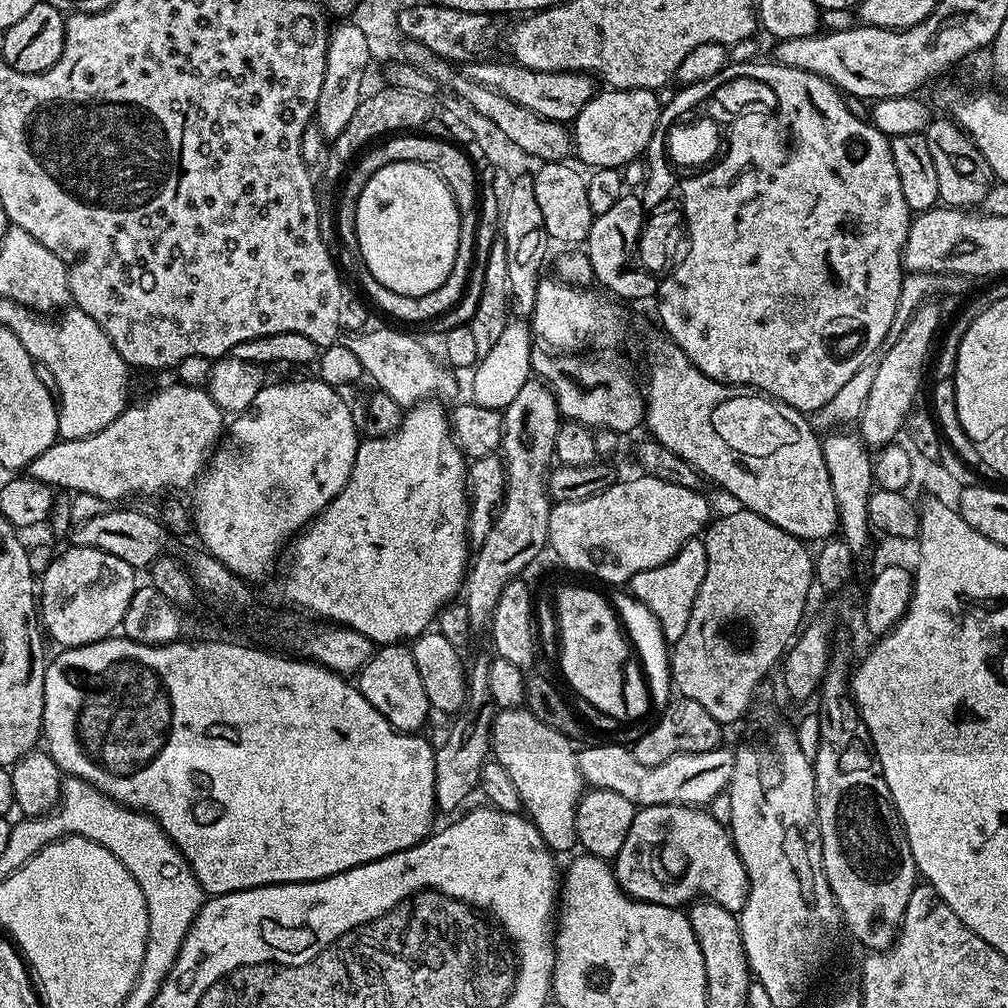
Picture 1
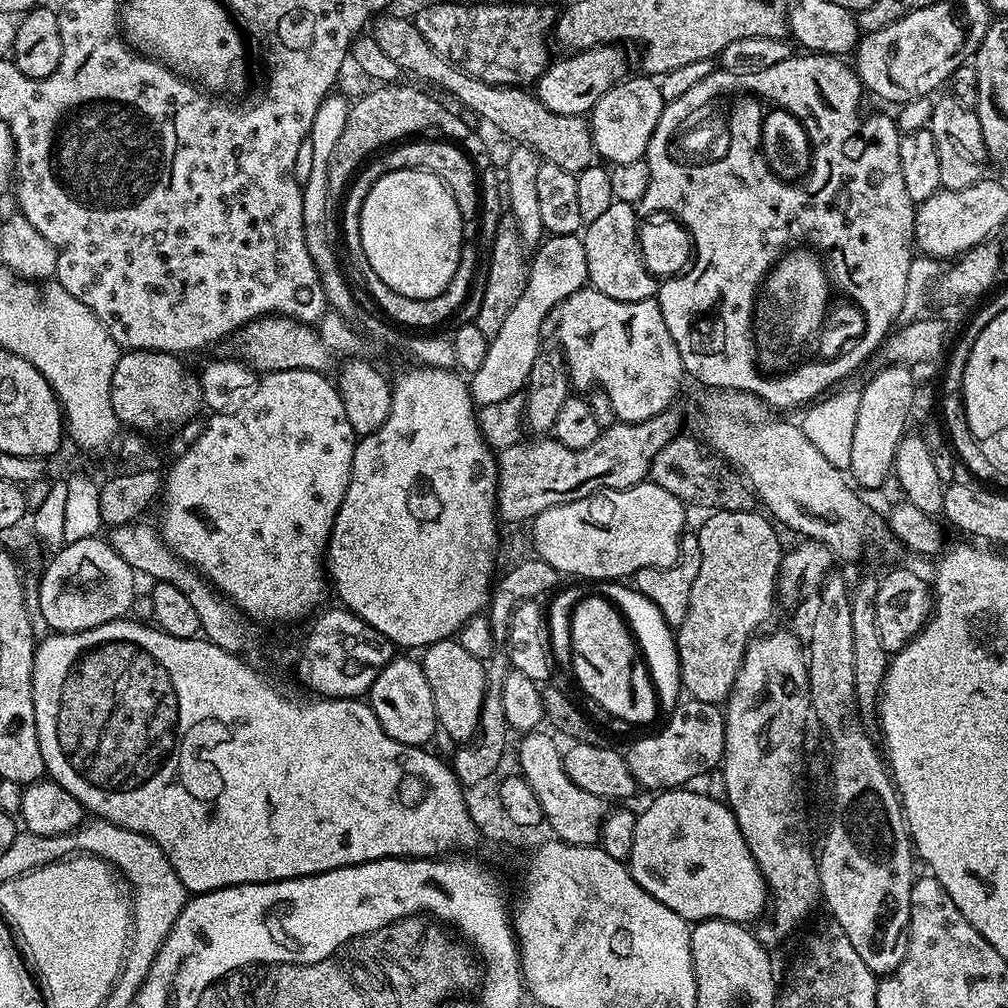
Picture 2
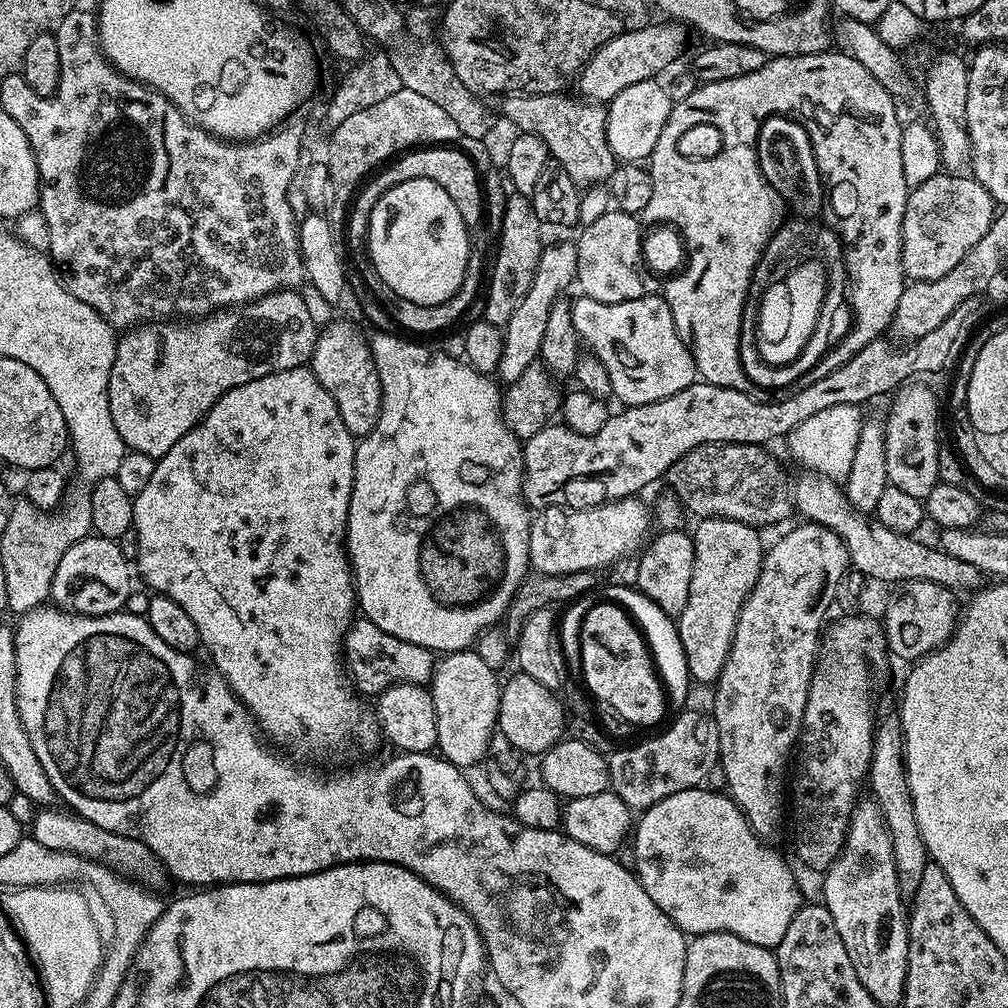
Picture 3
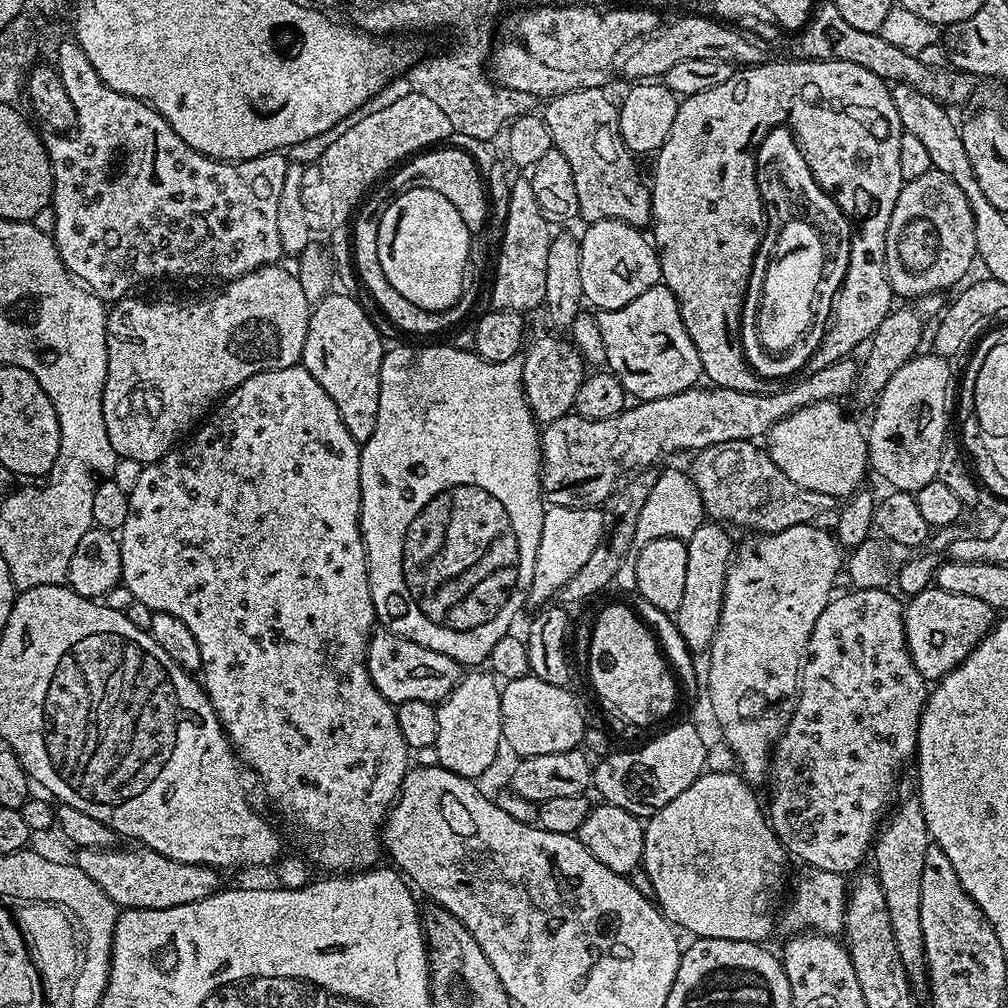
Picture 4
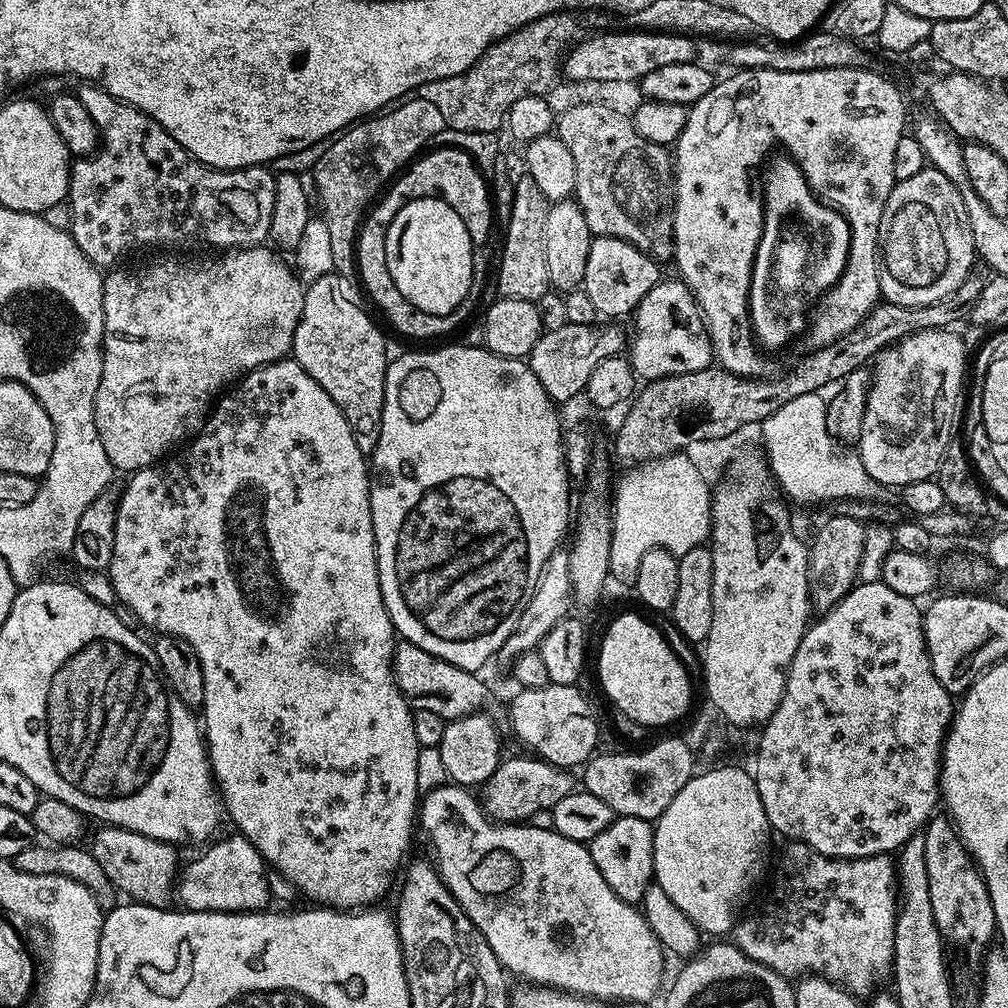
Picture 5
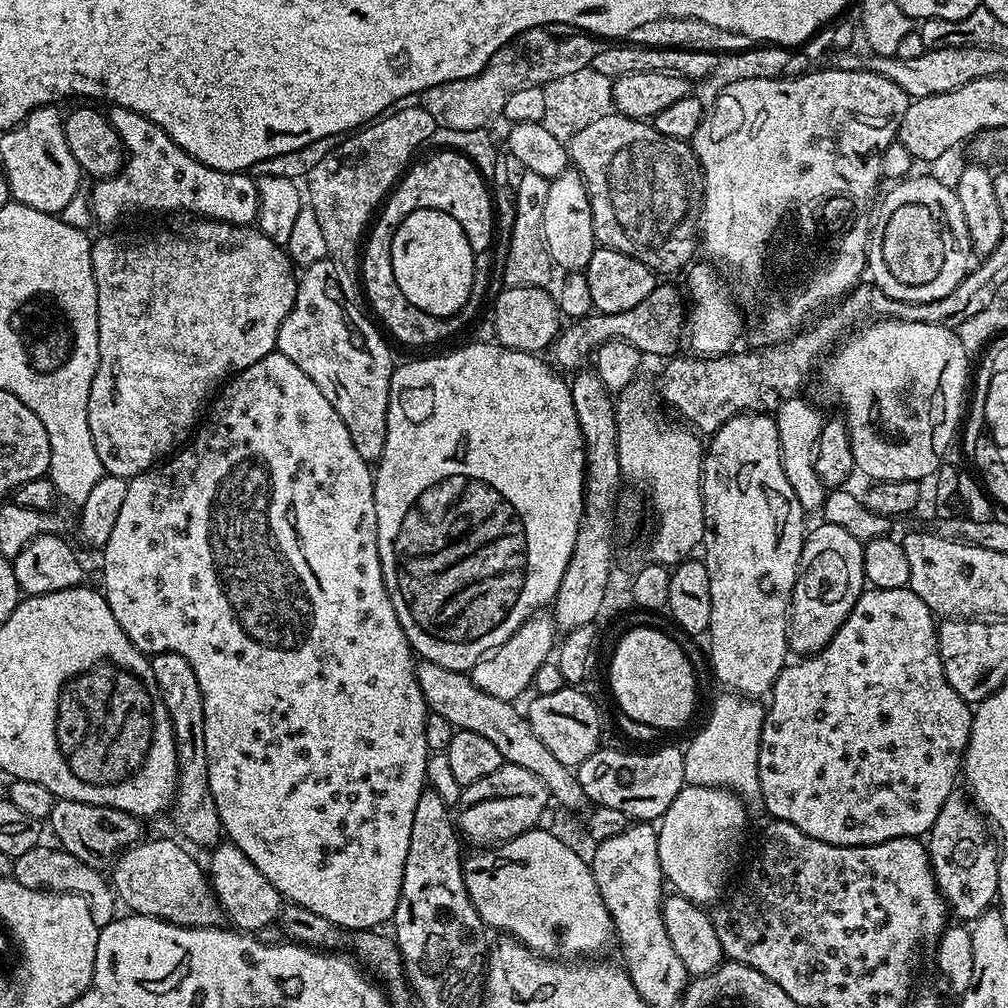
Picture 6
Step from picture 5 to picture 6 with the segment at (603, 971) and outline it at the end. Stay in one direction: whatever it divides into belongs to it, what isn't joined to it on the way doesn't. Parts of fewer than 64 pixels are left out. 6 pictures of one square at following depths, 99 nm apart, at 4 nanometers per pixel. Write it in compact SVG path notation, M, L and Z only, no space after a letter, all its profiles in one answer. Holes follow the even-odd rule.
M535 827L503 844L473 851L476 852L473 856L465 855L462 861L466 890L485 926L497 928L505 937L519 940L537 956L565 962L575 958L592 958L595 952L613 943L612 919L606 910L606 902L602 902L602 894L598 894L598 882L594 882L589 861L585 857L583 860L566 841L559 840L556 835L555 831L544 832Z

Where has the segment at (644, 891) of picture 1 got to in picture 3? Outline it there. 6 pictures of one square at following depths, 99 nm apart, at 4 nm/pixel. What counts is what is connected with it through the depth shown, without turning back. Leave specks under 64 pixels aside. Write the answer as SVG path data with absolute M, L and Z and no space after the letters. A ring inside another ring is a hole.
M708 786L691 788L690 790L682 790L678 794L670 794L670 798L662 798L662 802L643 809L641 816L644 817L641 820L639 817L634 828L634 840L636 836L634 871L636 877L640 879L640 884L646 890L646 894L650 894L650 898L654 898L658 910L665 912L680 927L681 932L689 937L701 936L707 932L725 932L726 934L734 934L738 938L746 938L746 942L754 942L754 946L775 950L782 938L785 937L790 922L793 922L794 916L798 914L802 905L800 888L796 885L796 876L792 873L791 866L768 845L771 843L765 842L757 836L756 831L750 827L747 818L742 814L740 807L732 801L731 796L723 791L720 792L711 792Z

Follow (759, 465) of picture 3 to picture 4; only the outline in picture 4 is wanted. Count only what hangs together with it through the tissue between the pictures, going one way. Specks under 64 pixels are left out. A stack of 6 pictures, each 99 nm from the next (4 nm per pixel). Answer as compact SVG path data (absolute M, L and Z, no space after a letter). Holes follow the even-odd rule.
M736 441L701 449L695 455L690 475L709 519L724 524L732 522L750 532L772 535L813 525L810 523L835 511L838 502L834 496L798 486L775 466L763 447L758 447L753 441Z

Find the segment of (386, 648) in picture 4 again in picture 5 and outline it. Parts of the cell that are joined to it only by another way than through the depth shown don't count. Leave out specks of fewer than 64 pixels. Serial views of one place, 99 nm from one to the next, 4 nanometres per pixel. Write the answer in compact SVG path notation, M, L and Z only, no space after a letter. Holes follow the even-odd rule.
M400 640L392 653L392 673L396 675L396 685L416 712L430 710L445 722L477 715L488 700L488 688L477 673L462 670L434 654L426 654L426 650L408 640Z

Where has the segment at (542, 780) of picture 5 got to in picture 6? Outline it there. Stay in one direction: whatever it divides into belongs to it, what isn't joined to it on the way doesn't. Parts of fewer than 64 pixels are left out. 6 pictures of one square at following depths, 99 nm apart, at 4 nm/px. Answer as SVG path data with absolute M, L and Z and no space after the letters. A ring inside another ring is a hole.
M502 765L494 774L478 778L478 782L467 785L460 796L460 813L455 813L454 820L458 832L472 846L495 846L536 827L538 816L550 804L548 788L522 766Z

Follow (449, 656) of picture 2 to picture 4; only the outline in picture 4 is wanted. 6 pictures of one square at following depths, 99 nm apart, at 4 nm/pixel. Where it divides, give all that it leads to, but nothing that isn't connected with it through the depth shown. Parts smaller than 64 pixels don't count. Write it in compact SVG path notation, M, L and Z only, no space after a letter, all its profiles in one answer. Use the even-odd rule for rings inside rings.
M484 670L469 671L472 672L469 676L468 673L461 675L454 691L436 708L438 738L434 745L435 763L471 781L475 781L476 776L482 775L495 762L500 748L502 752L500 688L487 671L480 671Z

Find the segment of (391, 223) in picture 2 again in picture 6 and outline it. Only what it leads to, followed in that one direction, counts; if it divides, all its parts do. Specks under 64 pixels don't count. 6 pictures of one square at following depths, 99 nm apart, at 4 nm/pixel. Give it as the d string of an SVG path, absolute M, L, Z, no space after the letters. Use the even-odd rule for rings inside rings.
M414 210L414 214L410 214L394 234L392 265L396 285L402 294L406 294L406 298L410 298L410 302L414 302L417 312L431 316L453 316L458 309L465 307L471 301L468 299L472 296L472 283L476 280L476 260L477 253L473 252L462 226L458 226L458 222L442 210Z

